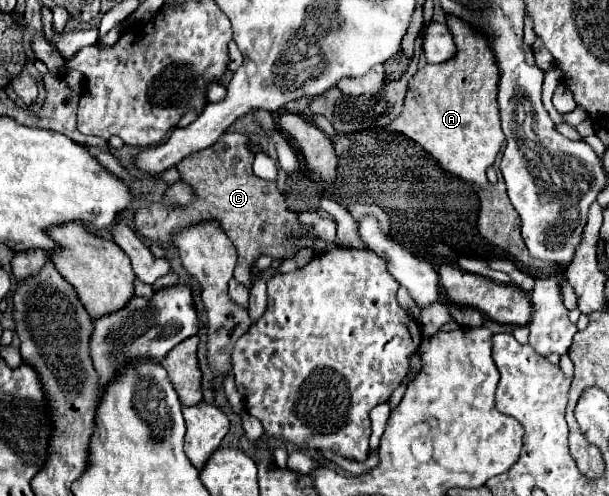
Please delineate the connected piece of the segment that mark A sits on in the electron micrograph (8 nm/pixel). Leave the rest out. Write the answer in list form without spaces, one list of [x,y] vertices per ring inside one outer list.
[[[455,16],[447,18],[447,26],[457,44],[455,58],[445,64],[427,64],[417,70],[409,82],[401,116],[385,128],[401,132],[421,144],[445,172],[485,188],[489,184],[485,170],[495,162],[505,140],[497,110],[499,70],[483,36],[475,34]]]

